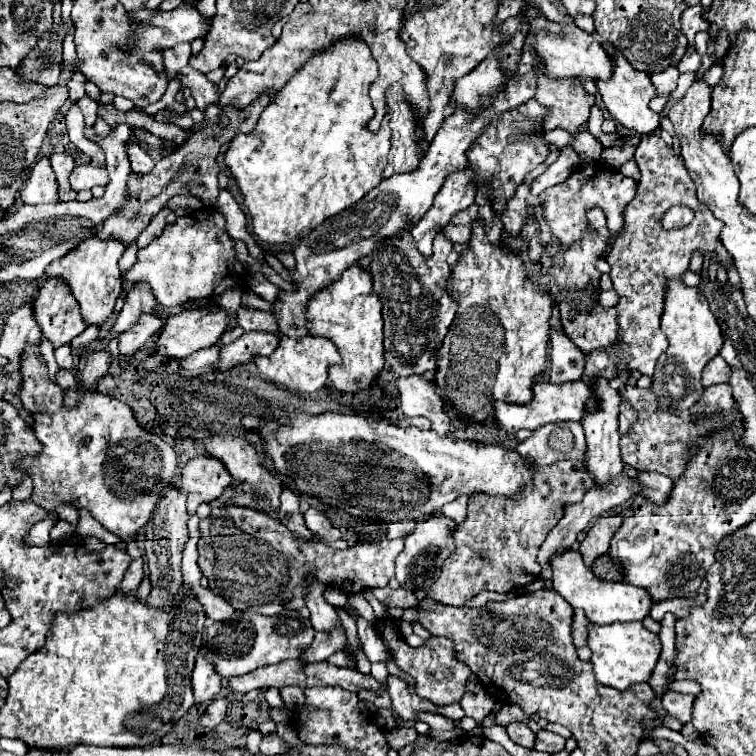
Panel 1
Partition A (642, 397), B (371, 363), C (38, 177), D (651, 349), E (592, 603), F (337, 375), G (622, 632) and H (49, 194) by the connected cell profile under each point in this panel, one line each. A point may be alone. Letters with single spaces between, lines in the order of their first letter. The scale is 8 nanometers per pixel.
A
B F
C H
D
E
G

